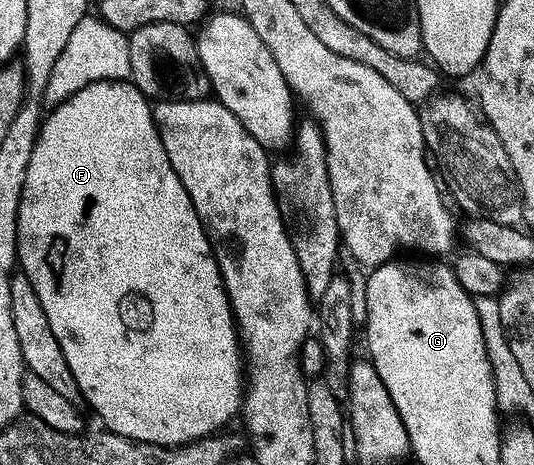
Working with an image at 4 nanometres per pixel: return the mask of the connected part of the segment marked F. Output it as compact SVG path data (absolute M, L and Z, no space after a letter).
M94 16L84 18L83 23L73 32L73 36L69 36L69 44L65 48L61 60L57 60L57 68L53 68L53 76L49 76L49 88L47 89L45 102L48 107L59 107L52 114L50 111L46 115L43 129L40 130L39 139L35 145L33 160L29 164L29 172L25 180L25 192L19 205L19 257L17 262L21 267L22 273L26 274L29 281L32 282L33 288L36 289L37 299L40 300L41 307L44 308L45 315L49 318L49 325L53 328L53 333L57 336L57 341L61 344L61 349L65 354L66 360L69 362L69 368L73 370L73 376L76 377L77 384L80 386L82 399L99 413L100 420L107 425L104 427L110 433L117 436L128 438L134 442L144 442L150 446L165 446L168 448L190 446L192 442L197 442L200 438L209 438L220 433L224 428L230 427L227 425L234 418L238 419L240 417L245 397L245 354L241 349L239 328L235 325L235 311L231 309L231 301L227 295L227 289L223 283L219 265L215 259L214 252L211 250L211 242L207 239L207 230L197 216L197 208L193 208L193 200L189 196L189 192L185 192L185 184L181 184L177 172L173 172L173 164L169 164L169 156L165 152L165 144L161 144L159 129L155 127L155 112L152 103L146 94L142 94L135 85L128 81L131 78L131 39L128 35L122 34L120 30L113 28L107 22L100 20L98 17L95 18Z

